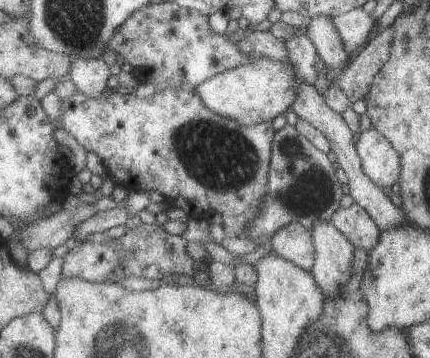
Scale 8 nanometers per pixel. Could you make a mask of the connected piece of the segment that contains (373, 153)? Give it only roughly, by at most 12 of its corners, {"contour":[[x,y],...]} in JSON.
{"contour":[[373,127],[355,144],[364,173],[398,183],[400,156]]}

